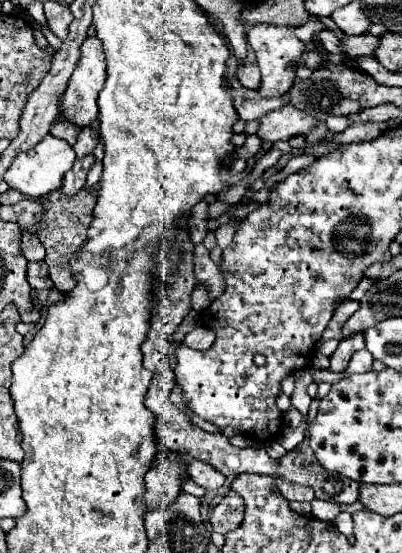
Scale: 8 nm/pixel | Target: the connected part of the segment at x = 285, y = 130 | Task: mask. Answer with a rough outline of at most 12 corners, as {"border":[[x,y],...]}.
{"border":[[292,105],[258,119],[264,141],[288,141],[318,121]]}

